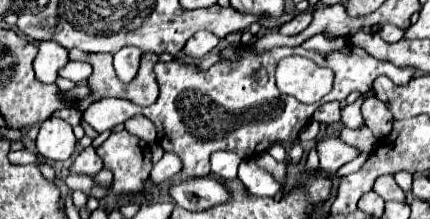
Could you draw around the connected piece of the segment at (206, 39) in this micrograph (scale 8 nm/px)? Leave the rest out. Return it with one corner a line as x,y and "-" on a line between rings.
202,30
202,32
196,32
184,46
184,54
194,58
194,60
200,60
202,56
206,56
210,50
214,50
218,46
220,38
214,36
212,32
208,30

